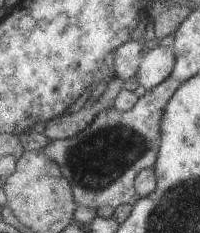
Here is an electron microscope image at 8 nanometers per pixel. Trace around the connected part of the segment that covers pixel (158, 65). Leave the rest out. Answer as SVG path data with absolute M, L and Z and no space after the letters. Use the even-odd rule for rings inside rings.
M158 46L142 57L136 78L146 89L154 88L163 83L174 70L174 51L171 47Z

